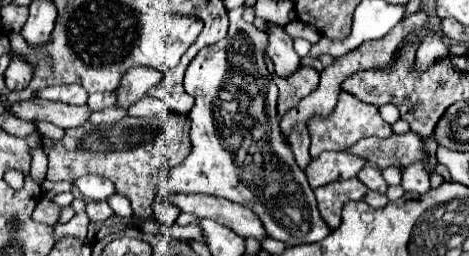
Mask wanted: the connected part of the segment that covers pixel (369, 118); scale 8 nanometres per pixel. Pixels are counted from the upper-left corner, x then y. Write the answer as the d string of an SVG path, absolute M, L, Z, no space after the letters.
M340 92L338 104L334 106L334 110L328 116L314 116L312 120L308 120L308 132L312 138L312 144L310 144L312 158L316 158L324 150L348 150L360 138L371 136L388 138L388 136L392 136L392 128L390 128L390 124L386 124L380 118L378 108L358 100L356 96L352 96L348 92Z

